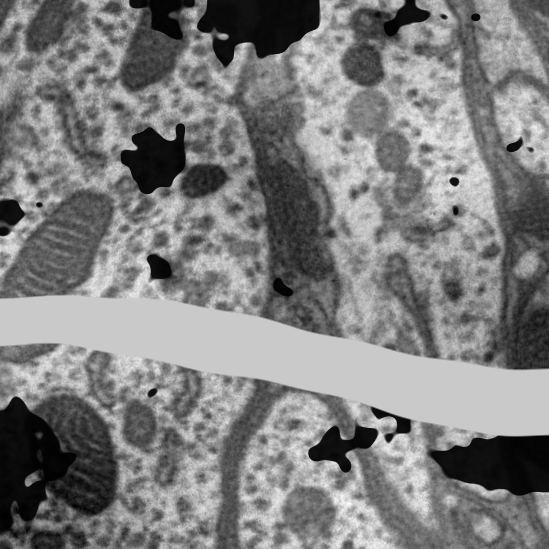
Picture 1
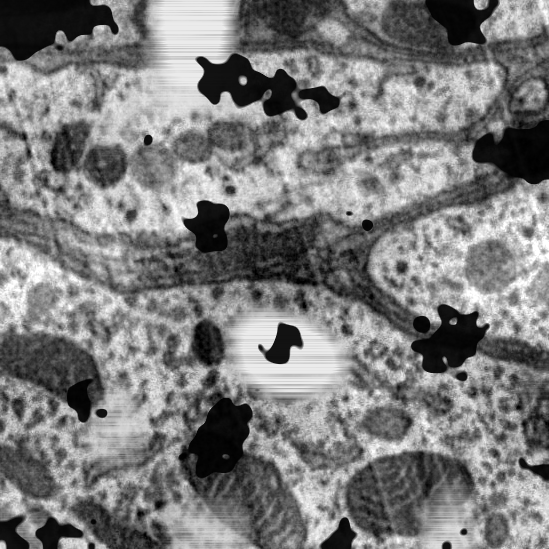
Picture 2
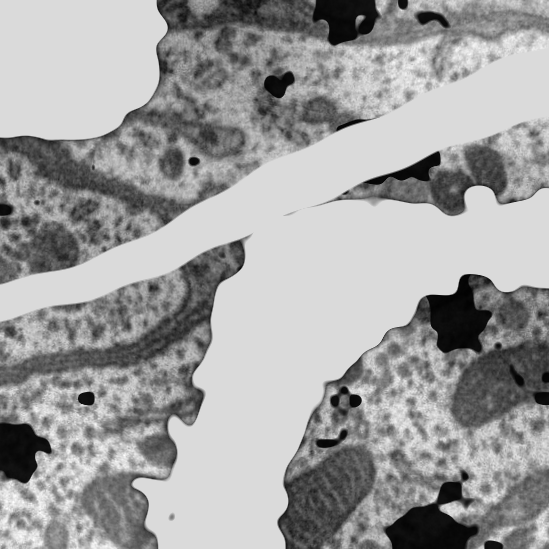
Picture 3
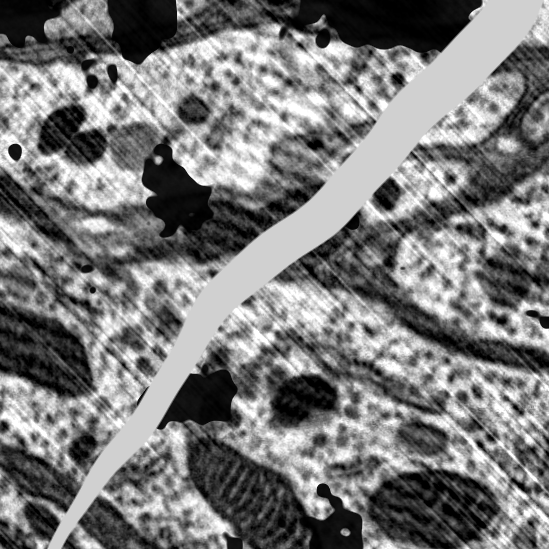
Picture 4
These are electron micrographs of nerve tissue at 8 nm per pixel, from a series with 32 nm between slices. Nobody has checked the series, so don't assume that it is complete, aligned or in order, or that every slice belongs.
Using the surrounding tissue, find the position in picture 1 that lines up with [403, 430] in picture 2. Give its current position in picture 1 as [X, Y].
[135, 443]

